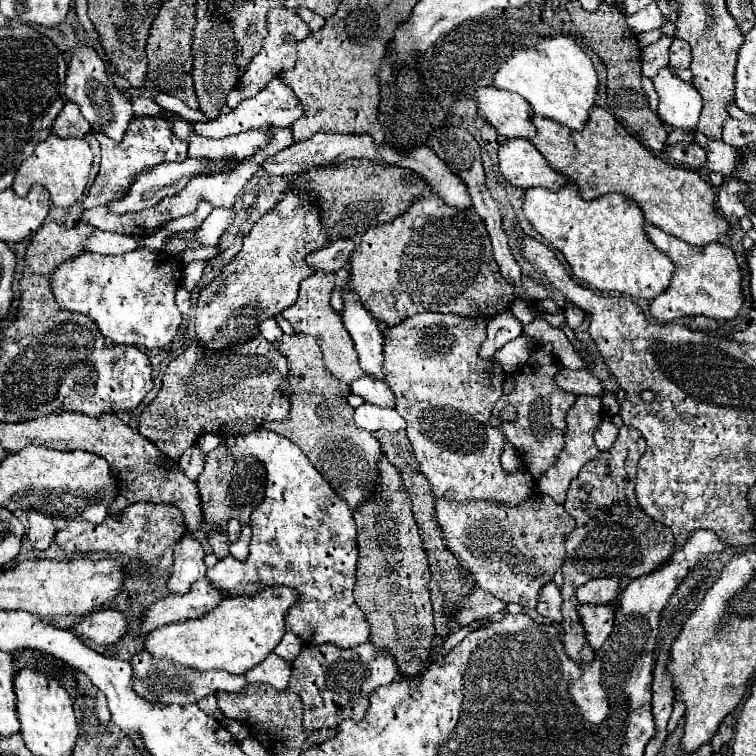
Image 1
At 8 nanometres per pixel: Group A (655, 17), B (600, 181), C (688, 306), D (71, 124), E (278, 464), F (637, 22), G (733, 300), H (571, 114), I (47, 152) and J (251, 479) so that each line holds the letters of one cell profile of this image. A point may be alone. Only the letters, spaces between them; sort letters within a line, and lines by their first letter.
A F
B
C G
D
E
H
I
J

